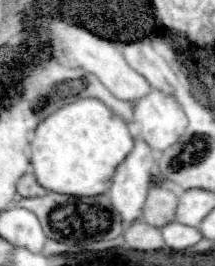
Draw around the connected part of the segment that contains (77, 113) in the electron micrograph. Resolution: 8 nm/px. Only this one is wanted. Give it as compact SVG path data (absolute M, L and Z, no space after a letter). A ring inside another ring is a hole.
M79 99L39 123L31 143L31 163L41 187L75 197L105 195L119 163L133 151L127 123L99 99Z

